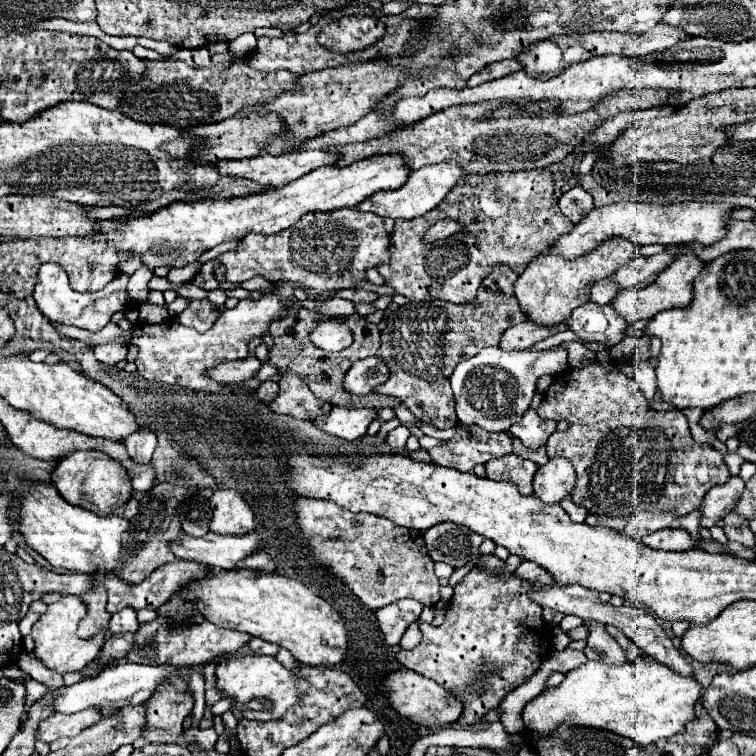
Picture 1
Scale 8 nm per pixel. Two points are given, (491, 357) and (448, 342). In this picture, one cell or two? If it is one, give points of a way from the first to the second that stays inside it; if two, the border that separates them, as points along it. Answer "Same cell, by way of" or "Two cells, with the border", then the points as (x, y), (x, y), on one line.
Two cells, with the border (460, 422), (456, 414), (454, 393), (452, 388), (450, 388), (450, 378), (455, 367), (461, 361), (475, 357), (481, 349), (499, 346)

